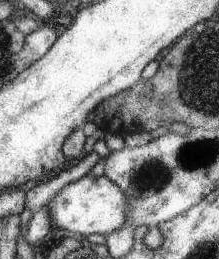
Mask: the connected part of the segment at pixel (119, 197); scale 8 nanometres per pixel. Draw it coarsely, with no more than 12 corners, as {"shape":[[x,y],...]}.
{"shape":[[88,173],[50,200],[51,225],[108,236],[127,219],[125,192]]}

